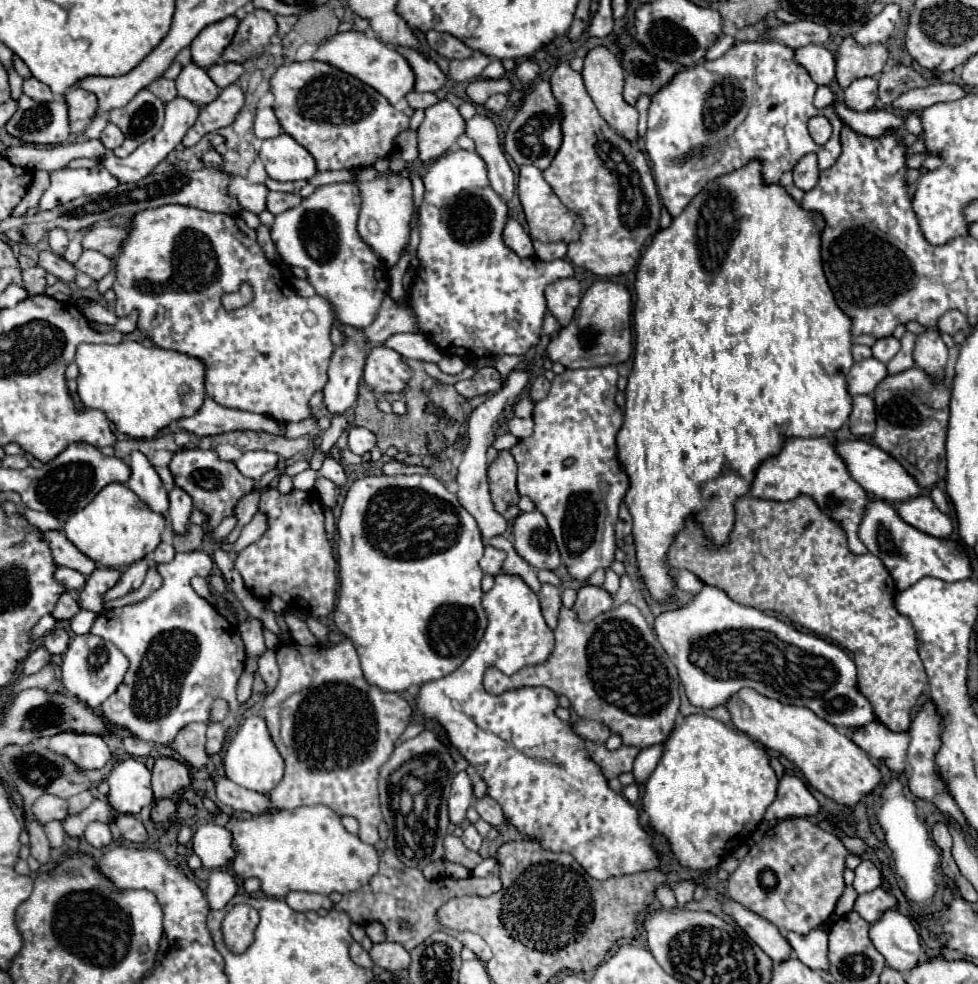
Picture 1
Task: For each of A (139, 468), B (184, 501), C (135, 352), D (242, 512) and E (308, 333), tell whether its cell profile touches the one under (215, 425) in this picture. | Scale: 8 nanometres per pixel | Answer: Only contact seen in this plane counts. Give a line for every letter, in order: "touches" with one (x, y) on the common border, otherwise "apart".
A: apart
B: apart
C: touches (196, 412)
D: apart
E: touches (242, 409)

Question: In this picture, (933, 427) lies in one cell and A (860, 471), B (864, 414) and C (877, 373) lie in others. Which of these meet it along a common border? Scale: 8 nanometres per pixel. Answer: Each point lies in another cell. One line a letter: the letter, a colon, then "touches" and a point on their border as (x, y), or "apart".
A: touches (900, 465)
B: touches (875, 415)
C: touches (878, 384)

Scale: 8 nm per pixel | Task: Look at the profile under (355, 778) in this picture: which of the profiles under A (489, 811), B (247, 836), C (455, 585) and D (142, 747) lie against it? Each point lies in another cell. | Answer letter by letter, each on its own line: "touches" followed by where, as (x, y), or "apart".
A: apart
B: touches (315, 805)
C: touches (362, 670)
D: apart

